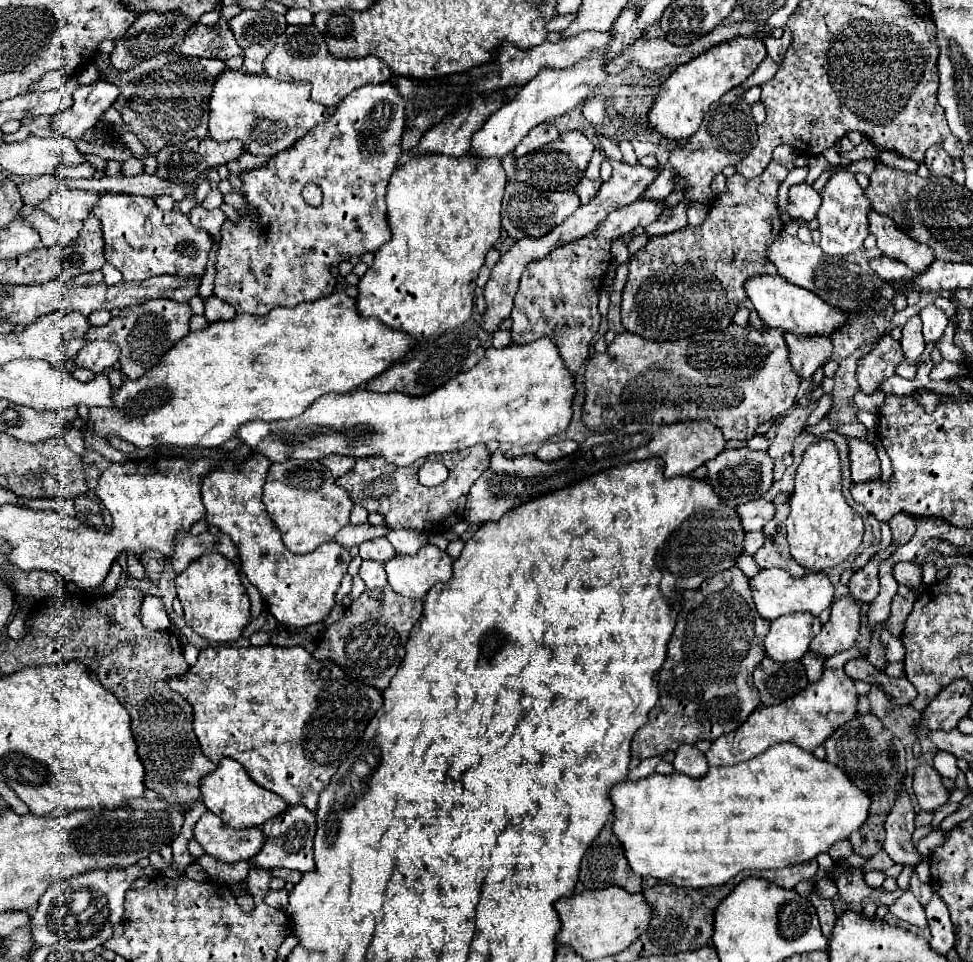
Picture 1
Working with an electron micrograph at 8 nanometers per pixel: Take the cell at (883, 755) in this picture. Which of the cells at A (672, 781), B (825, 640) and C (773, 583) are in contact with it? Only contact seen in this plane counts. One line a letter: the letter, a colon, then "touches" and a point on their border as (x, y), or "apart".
A: touches (858, 786)
B: apart
C: apart

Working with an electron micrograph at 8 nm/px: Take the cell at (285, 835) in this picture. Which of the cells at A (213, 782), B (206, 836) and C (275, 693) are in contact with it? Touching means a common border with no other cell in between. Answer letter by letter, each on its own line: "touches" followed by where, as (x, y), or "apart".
A: touches (275, 815)
B: touches (263, 844)
C: touches (304, 806)

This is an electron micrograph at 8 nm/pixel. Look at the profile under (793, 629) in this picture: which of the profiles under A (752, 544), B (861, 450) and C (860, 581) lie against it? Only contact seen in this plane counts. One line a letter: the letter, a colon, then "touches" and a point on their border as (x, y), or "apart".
A: apart
B: apart
C: apart

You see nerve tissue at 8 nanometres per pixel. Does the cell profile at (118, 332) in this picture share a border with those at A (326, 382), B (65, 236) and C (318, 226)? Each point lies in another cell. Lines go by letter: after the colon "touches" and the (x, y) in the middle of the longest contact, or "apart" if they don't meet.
A: touches (158, 361)
B: apart
C: apart

